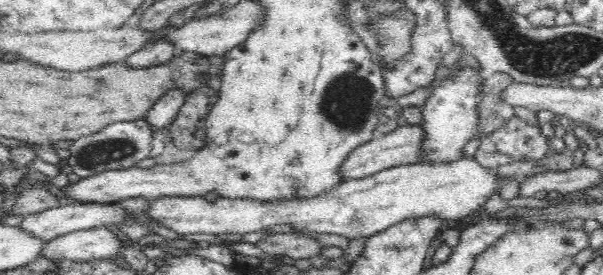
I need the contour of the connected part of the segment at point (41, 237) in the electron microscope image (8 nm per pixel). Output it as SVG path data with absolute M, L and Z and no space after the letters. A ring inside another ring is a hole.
M110 203L64 204L23 216L16 227L29 238L46 243L62 234L119 224L124 216L127 214Z

